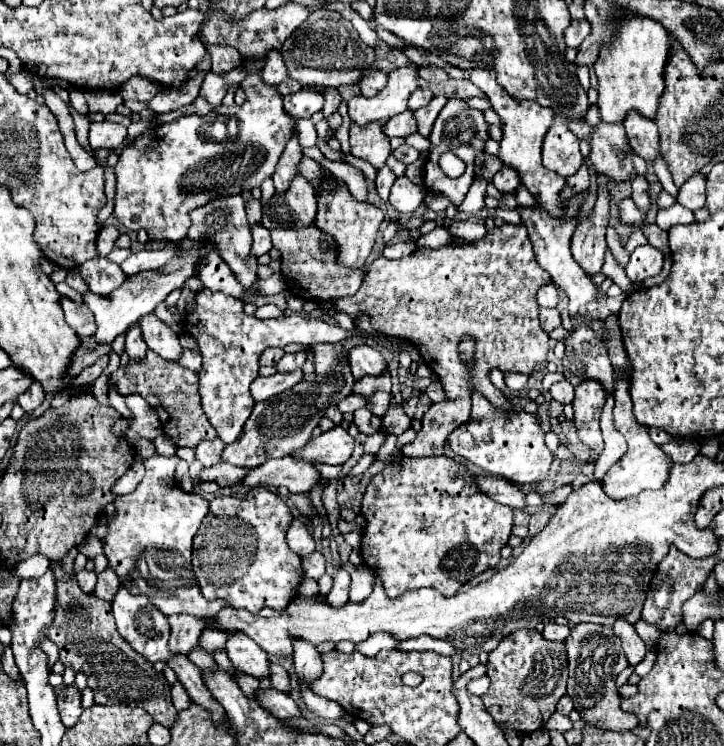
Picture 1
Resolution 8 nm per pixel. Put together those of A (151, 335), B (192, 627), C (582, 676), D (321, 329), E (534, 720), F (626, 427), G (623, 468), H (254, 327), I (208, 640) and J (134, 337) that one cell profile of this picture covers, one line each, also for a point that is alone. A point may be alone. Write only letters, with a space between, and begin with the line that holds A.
A
B
C
D H
E
F G
I
J

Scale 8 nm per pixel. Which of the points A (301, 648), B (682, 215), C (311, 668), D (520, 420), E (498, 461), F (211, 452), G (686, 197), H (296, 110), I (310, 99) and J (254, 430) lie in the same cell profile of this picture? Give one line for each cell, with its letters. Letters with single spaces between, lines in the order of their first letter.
A C
B
D E
F
G
H I
J

